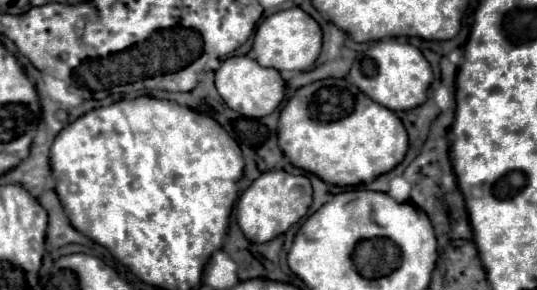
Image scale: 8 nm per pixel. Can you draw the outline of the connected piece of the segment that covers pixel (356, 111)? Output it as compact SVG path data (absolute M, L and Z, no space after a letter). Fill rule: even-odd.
M327 78L299 88L285 104L279 116L279 146L293 166L303 168L335 186L357 186L373 182L377 176L393 170L399 162L403 162L409 140L403 122L395 112L379 106L377 102L371 102L371 98L367 98L357 86L345 82L343 78Z

